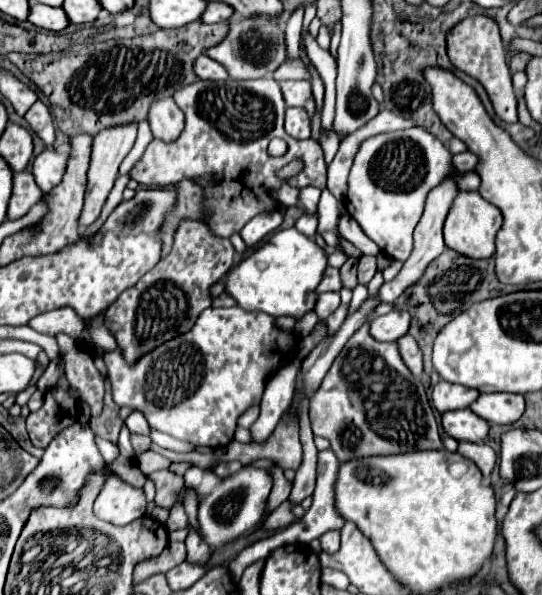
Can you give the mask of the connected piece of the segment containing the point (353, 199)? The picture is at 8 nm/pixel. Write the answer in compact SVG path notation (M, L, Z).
M424 128L376 134L366 138L354 156L348 176L346 208L386 256L404 262L410 256L412 232L420 222L428 192L450 178L462 192L472 192L480 186L480 176L476 172L458 172L452 164L450 150Z

